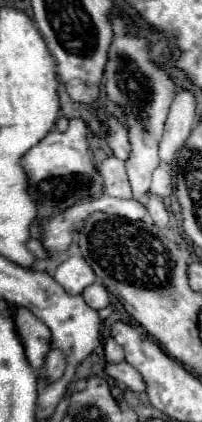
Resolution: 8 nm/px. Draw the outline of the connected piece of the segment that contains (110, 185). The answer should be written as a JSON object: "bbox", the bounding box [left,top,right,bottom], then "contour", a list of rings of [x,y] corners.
{"bbox":[99,154,131,198],"contour":[[[109,154],[99,164],[99,174],[103,174],[105,180],[105,192],[115,198],[131,198],[131,186],[125,172],[125,162]]]}

